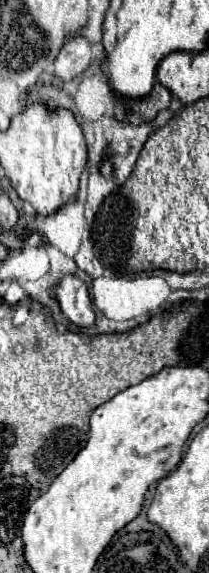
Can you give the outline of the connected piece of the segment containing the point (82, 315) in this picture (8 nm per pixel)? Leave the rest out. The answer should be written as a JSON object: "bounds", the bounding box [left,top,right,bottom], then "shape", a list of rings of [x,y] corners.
{"bounds":[54,275,94,327],"shape":[[[68,275],[62,279],[62,283],[56,287],[54,297],[60,301],[62,313],[66,319],[74,325],[88,327],[94,323],[94,311],[92,311],[92,301],[88,295],[88,287],[82,279]]]}

